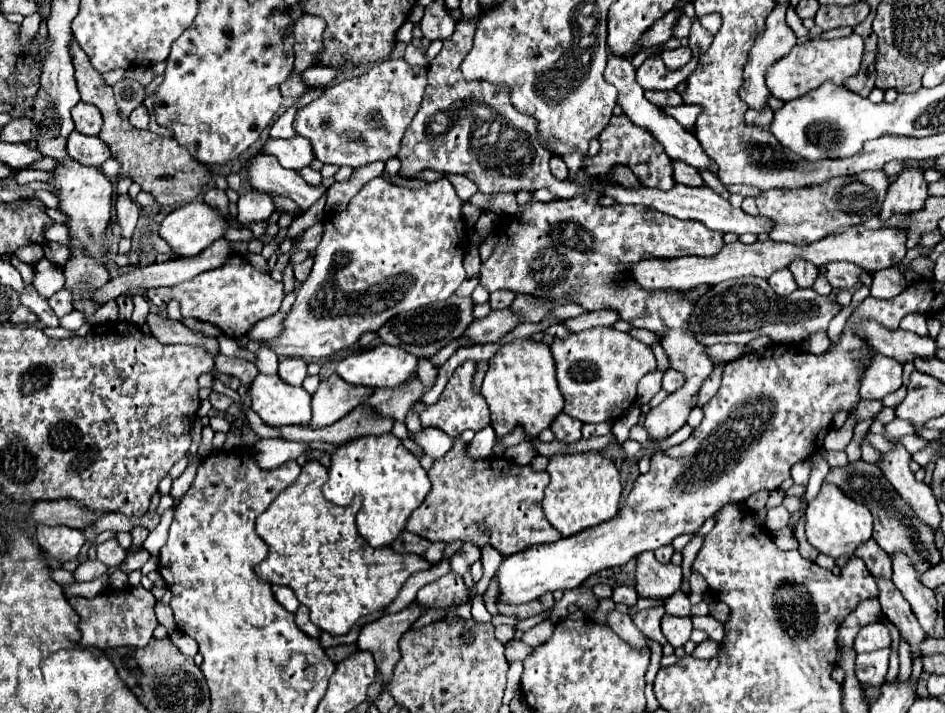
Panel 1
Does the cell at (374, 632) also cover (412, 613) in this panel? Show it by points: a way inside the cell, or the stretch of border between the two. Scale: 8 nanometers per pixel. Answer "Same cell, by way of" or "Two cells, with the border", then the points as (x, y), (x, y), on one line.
Same cell, by way of (392, 620)

